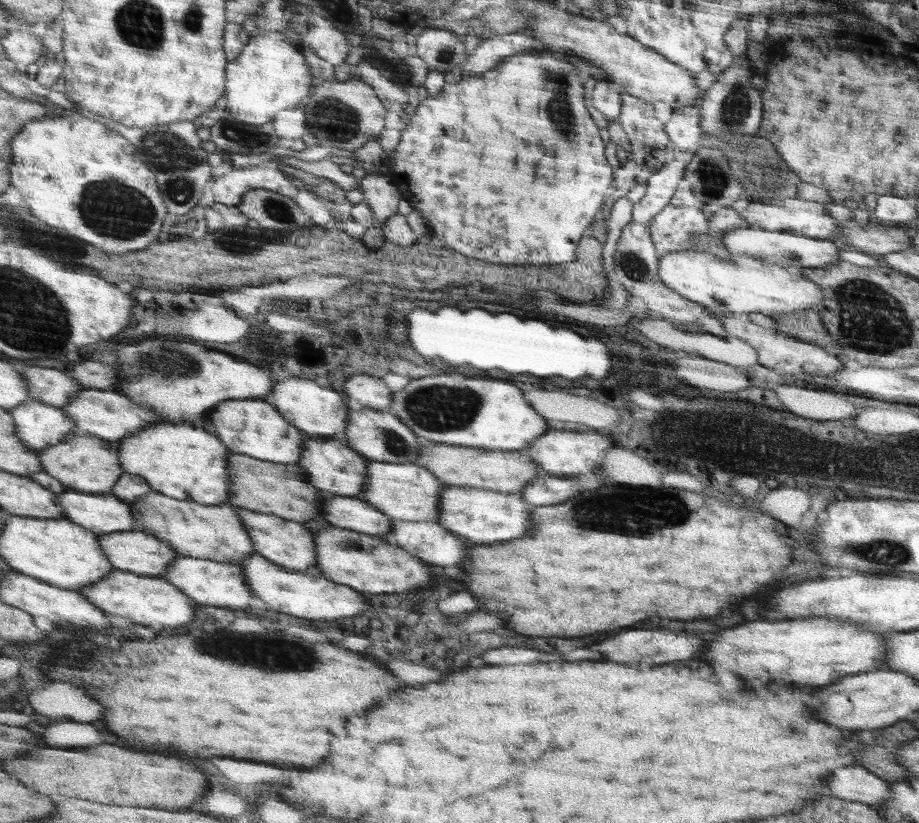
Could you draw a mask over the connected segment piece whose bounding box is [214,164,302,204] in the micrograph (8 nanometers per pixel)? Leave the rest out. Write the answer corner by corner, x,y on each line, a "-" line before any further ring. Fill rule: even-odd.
270,164
249,165
241,168
239,172
219,174
214,178
216,202
226,202
226,204
244,202
246,192
254,188
264,188
294,200
301,200
302,194
296,192
296,187
288,182
289,179
282,171
278,168
272,170
272,166

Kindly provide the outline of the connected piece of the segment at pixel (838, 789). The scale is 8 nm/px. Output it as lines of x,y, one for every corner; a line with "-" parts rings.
848,766
842,768
842,772
834,772
828,790
840,799
871,806
890,800
890,782
864,770
862,766

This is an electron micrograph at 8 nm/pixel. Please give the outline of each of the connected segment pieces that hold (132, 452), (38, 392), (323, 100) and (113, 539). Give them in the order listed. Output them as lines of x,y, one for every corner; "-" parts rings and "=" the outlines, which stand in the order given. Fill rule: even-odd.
168,421
154,424
115,444
120,448
125,473
146,478
158,493
205,505
230,501
233,492
231,456
236,452
230,450
221,437
198,423
=
21,368
22,375
30,383
33,400
66,406
78,398
87,388
72,373
58,368
=
353,78
331,83
324,80
313,85
312,94
302,104
305,126
316,135
318,144
333,145
340,150
353,152
366,142
377,139
388,122
388,110
377,96
377,91
366,81
=
122,531
101,535
102,547
108,553
110,561
117,569
135,572
139,575
160,577
174,566
174,562
182,554
178,553
174,545
162,537
144,531

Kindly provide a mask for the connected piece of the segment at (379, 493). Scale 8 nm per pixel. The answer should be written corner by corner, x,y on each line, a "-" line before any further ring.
371,461
365,491
360,499
374,505
393,520
430,521
438,523
441,516
441,495
448,485
428,469
411,463
391,464

